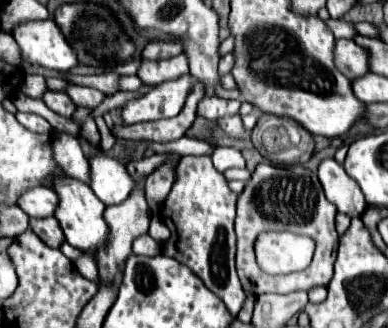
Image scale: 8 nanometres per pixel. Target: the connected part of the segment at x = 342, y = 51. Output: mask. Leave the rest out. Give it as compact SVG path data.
M352 39L337 40L333 57L335 57L335 67L349 79L361 77L369 71L369 55L365 53L365 49L355 45Z

